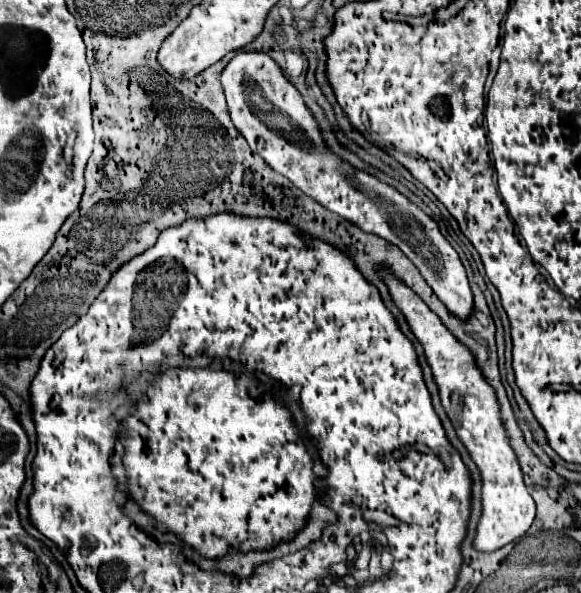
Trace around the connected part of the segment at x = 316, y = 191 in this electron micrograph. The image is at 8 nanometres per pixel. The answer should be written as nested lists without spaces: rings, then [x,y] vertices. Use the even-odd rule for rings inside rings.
[[[236,54],[222,70],[220,84],[224,88],[232,124],[246,138],[254,154],[258,154],[274,172],[286,176],[298,190],[320,202],[330,212],[336,212],[358,228],[396,244],[420,270],[422,278],[434,290],[438,300],[450,310],[450,314],[462,322],[468,322],[474,312],[474,296],[466,270],[456,250],[440,234],[438,224],[392,186],[366,172],[354,170],[350,164],[326,150],[318,134],[318,126],[300,92],[288,82],[282,68],[268,54]],[[266,118],[272,118],[274,122],[268,122]]]

